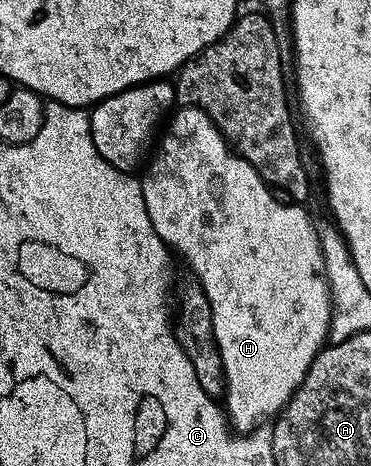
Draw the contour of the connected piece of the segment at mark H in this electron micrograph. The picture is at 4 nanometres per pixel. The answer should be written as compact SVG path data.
M181 106L176 109L168 117L167 125L169 124L169 129L165 132L165 137L160 140L156 145L155 151L152 153L151 159L148 161L149 169L146 170L145 176L142 175L140 177L141 189L143 190L143 202L147 206L147 214L151 218L151 226L155 226L155 234L159 234L159 238L163 243L166 244L174 253L177 252L182 256L183 259L189 263L189 268L192 275L195 277L198 284L200 284L201 288L207 294L207 302L211 302L211 318L213 319L213 325L215 326L215 342L217 343L217 353L221 356L221 369L225 372L225 391L223 393L223 408L227 413L227 420L230 425L238 433L241 434L249 434L253 431L253 429L264 425L266 422L272 421L274 418L280 416L281 411L289 405L289 400L295 394L295 390L299 390L299 386L303 382L303 378L307 378L307 370L311 366L311 362L315 362L315 358L319 353L321 353L322 348L326 347L327 341L330 339L330 324L332 322L332 314L333 314L333 299L330 296L329 283L325 279L325 270L324 270L324 256L321 253L319 238L316 236L316 226L314 224L314 217L312 215L308 216L307 213L304 212L303 209L300 208L300 203L297 202L286 202L270 185L266 184L265 179L259 175L259 173L255 170L255 166L251 166L251 162L247 162L245 159L239 155L239 153L233 151L232 148L229 147L229 141L225 139L224 136L221 135L219 129L215 126L215 122L211 122L211 118L208 116L206 112L201 108L194 108L192 106Z

